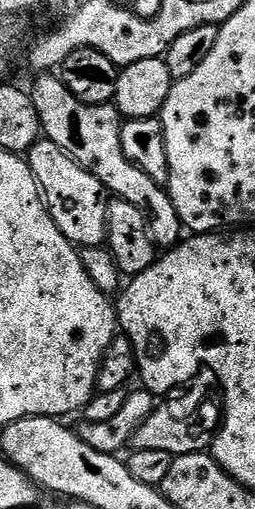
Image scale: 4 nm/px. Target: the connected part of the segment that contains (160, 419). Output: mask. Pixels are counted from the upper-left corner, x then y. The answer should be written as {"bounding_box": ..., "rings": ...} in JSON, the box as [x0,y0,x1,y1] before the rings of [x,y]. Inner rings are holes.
{"bounding_box":[131,387,223,458],"rings":[[[197,387],[191,388],[187,393],[187,402],[183,409],[183,397],[179,391],[168,394],[162,403],[154,404],[151,415],[138,427],[133,436],[131,445],[139,451],[167,451],[173,458],[188,453],[203,453],[212,446],[214,437],[223,420],[223,405],[218,394],[211,390],[201,391]]]}

